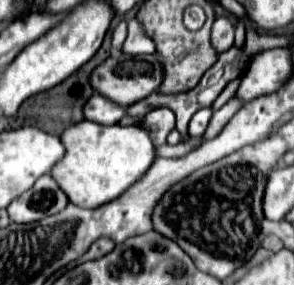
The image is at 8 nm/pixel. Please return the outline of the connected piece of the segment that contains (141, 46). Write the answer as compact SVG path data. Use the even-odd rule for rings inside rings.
M138 20L128 22L128 36L122 44L122 52L126 52L126 54L154 54L154 42L144 34Z

